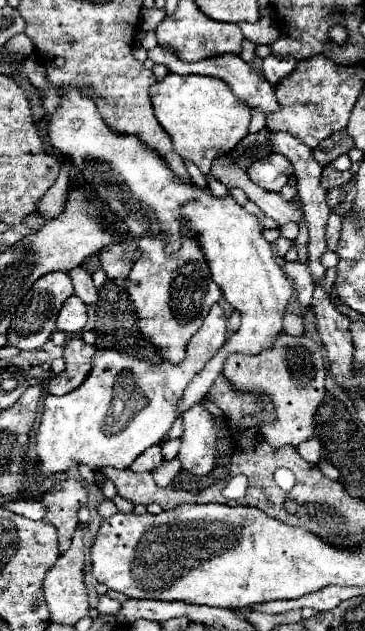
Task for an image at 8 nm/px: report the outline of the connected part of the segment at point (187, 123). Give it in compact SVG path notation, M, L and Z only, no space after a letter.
M170 72L150 86L150 98L158 122L174 142L174 150L184 160L192 160L204 174L210 172L216 156L230 152L248 134L250 108L244 106L220 78L198 74L178 76Z

